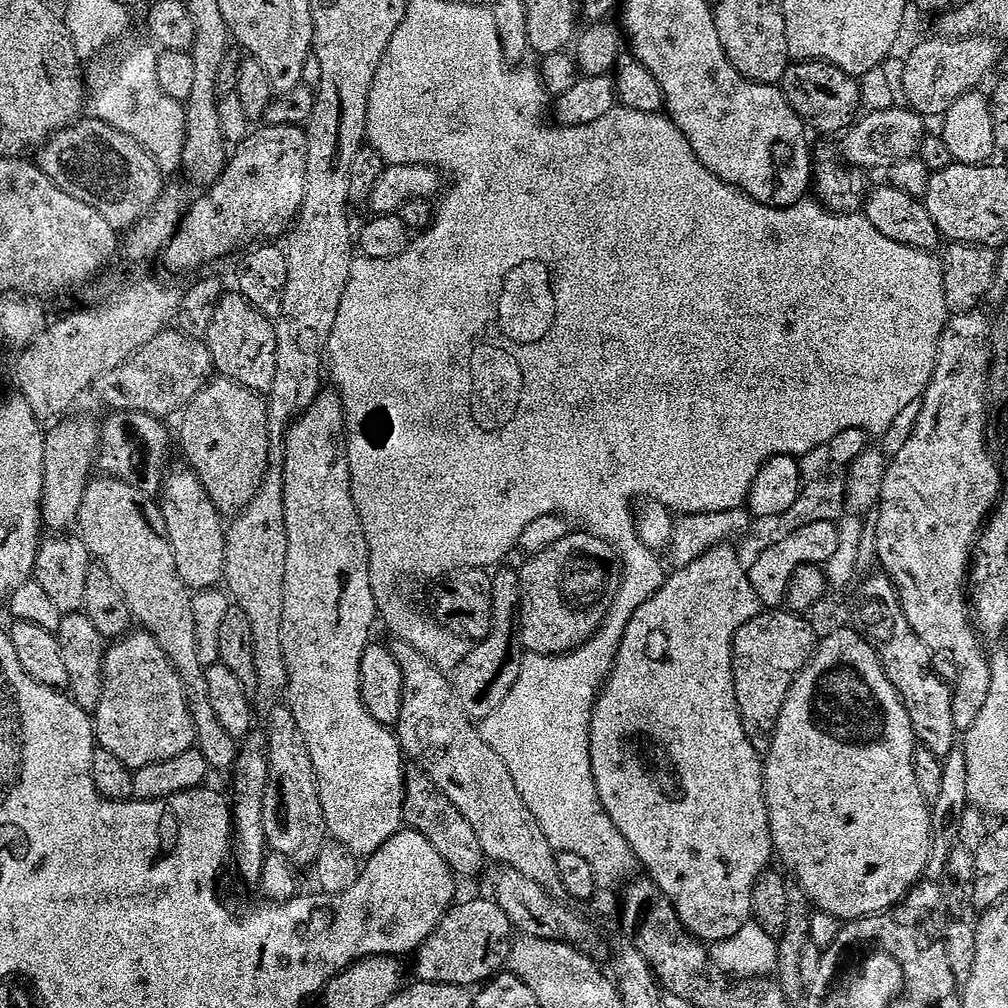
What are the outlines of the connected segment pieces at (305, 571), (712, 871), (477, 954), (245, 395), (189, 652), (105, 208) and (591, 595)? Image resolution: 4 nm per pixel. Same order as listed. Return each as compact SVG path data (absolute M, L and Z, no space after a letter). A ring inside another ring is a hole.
M321 391L313 404L291 422L284 446L288 561L282 646L288 667L286 703L294 718L298 718L302 738L306 738L314 762L327 835L342 842L342 846L350 849L356 857L367 858L373 856L393 834L401 831L404 824L406 757L399 739L366 710L360 693L360 663L370 643L368 635L372 632L372 623L378 620L378 609L370 586L366 534L352 497L348 437L340 393Z
M719 544L717 548L711 548L706 554L702 554L702 558L690 562L690 566L676 568L673 576L669 580L667 577L661 583L660 589L638 609L634 618L630 618L630 626L626 626L626 634L616 654L616 663L613 664L606 683L599 691L592 721L589 722L589 756L602 806L625 836L635 859L648 867L647 875L662 889L668 901L676 908L685 928L704 942L731 938L738 930L742 930L744 924L749 923L752 915L754 882L758 882L760 875L771 865L768 863L774 860L768 803L764 797L764 760L750 742L750 738L746 738L732 677L732 639L736 637L736 631L748 621L748 617L755 616L758 611L754 588L750 584L747 571L741 568L740 572L740 560L736 557L734 549L735 547L727 544ZM644 716L648 716L648 724L652 724L652 736L640 736L640 728L644 728ZM640 740L652 740L652 756L656 756L656 764L664 764L664 772L668 772L668 776L684 776L688 784L684 784L684 788L676 788L676 780L672 780L672 784L656 788L656 784L652 784L648 776L644 776L644 764L640 764L640 756L636 756L636 744L640 744ZM672 756L676 756L676 764L680 764L680 768L668 768L668 764L672 764Z
M487 899L459 901L450 907L414 953L417 981L472 988L490 980L497 973L498 965L507 965L514 942L514 929L505 911L493 899Z
M227 378L207 384L183 409L180 444L221 517L234 518L258 494L268 470L268 405L265 397Z
M92 478L88 481L78 517L79 535L88 548L88 553L92 555L93 561L102 565L106 574L114 578L118 590L122 590L132 611L133 621L143 631L154 637L158 646L162 646L166 658L170 658L186 694L190 718L196 731L195 747L200 749L202 758L206 758L209 769L213 773L231 773L236 767L238 741L223 728L222 721L218 719L218 714L210 703L210 690L206 683L208 669L202 662L202 658L198 658L198 634L194 630L194 610L192 609L193 593L184 585L178 574L178 566L174 562L174 550L168 541L166 522L160 512L160 505L149 493L143 492L141 488L135 488L132 484L111 478L99 479Z
M99 118L84 119L77 119L67 128L57 132L39 149L38 166L59 188L78 198L78 202L86 202L86 206L98 210L98 214L102 214L102 218L106 218L106 222L110 222L112 228L132 229L163 195L166 189L165 173L160 171L155 158L141 144L134 142L134 138L122 134L122 130L110 126Z
M587 530L579 531L569 531L566 538L554 542L546 550L529 555L524 568L519 569L522 586L519 638L521 645L529 653L563 656L574 651L600 629L614 602L614 594L618 590L622 575L620 557L617 556L615 548L602 538L593 536Z

